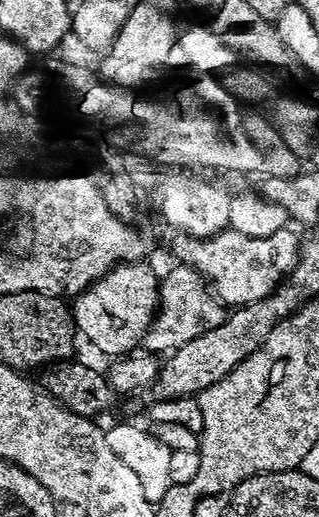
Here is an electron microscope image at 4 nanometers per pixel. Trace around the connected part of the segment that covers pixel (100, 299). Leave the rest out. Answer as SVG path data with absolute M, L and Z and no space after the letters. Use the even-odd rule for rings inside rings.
M129 262L112 269L90 288L84 288L71 304L78 335L97 349L118 358L134 351L158 311L160 277L147 262ZM136 346L136 348L134 348Z

